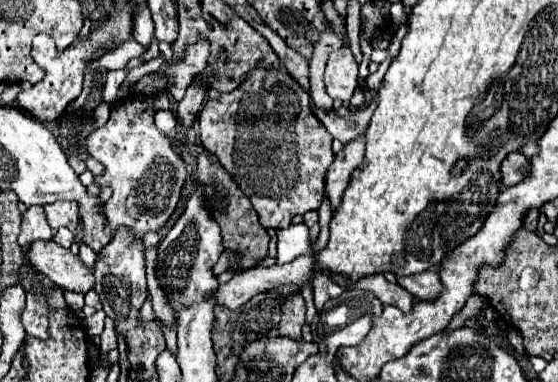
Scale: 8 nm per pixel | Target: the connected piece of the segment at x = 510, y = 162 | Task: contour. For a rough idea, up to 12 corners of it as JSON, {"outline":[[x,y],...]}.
{"outline":[[520,153],[508,155],[502,165],[502,185],[510,187],[524,179],[528,159]]}

